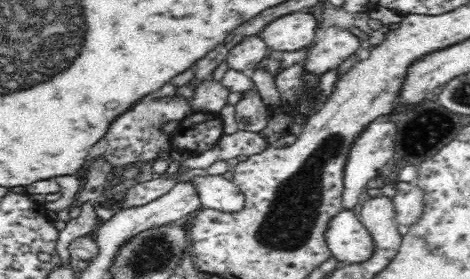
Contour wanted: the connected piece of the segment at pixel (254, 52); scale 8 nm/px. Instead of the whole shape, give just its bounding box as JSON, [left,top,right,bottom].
[225,34,269,73]

